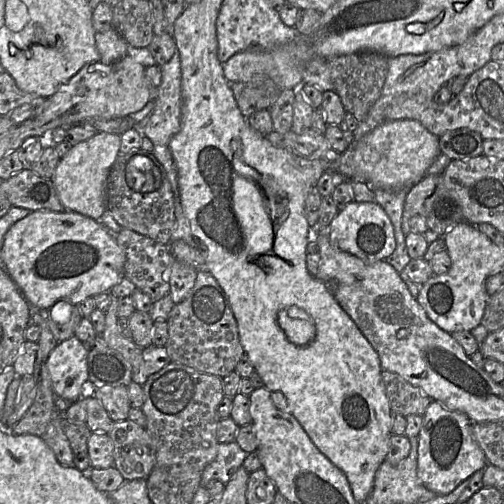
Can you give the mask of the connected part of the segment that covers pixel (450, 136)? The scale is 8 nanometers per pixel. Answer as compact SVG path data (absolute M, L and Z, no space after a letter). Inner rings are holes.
M460 128L442 134L439 148L451 160L466 160L483 155L483 138L478 132Z

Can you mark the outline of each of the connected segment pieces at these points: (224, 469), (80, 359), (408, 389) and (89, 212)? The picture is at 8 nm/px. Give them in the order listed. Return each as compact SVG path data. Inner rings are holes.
M236 442L219 443L217 457L202 471L200 486L206 488L211 480L226 484L242 466L247 455Z
M73 335L66 340L58 342L49 355L47 367L52 381L53 392L56 396L70 402L81 398L82 386L89 378L88 352L82 341Z
M382 369L381 376L393 412L404 417L410 414L423 415L425 413L432 399L420 388L394 372Z
M98 132L90 139L72 146L60 159L53 183L65 210L99 220L107 209L107 183L110 170L120 154L121 135Z

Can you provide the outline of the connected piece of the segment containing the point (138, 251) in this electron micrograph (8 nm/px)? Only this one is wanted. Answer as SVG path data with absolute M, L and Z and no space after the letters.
M124 228L116 234L116 241L123 249L126 257L123 270L124 277L132 281L136 288L147 294L153 302L169 294L170 268L174 261L170 246Z

